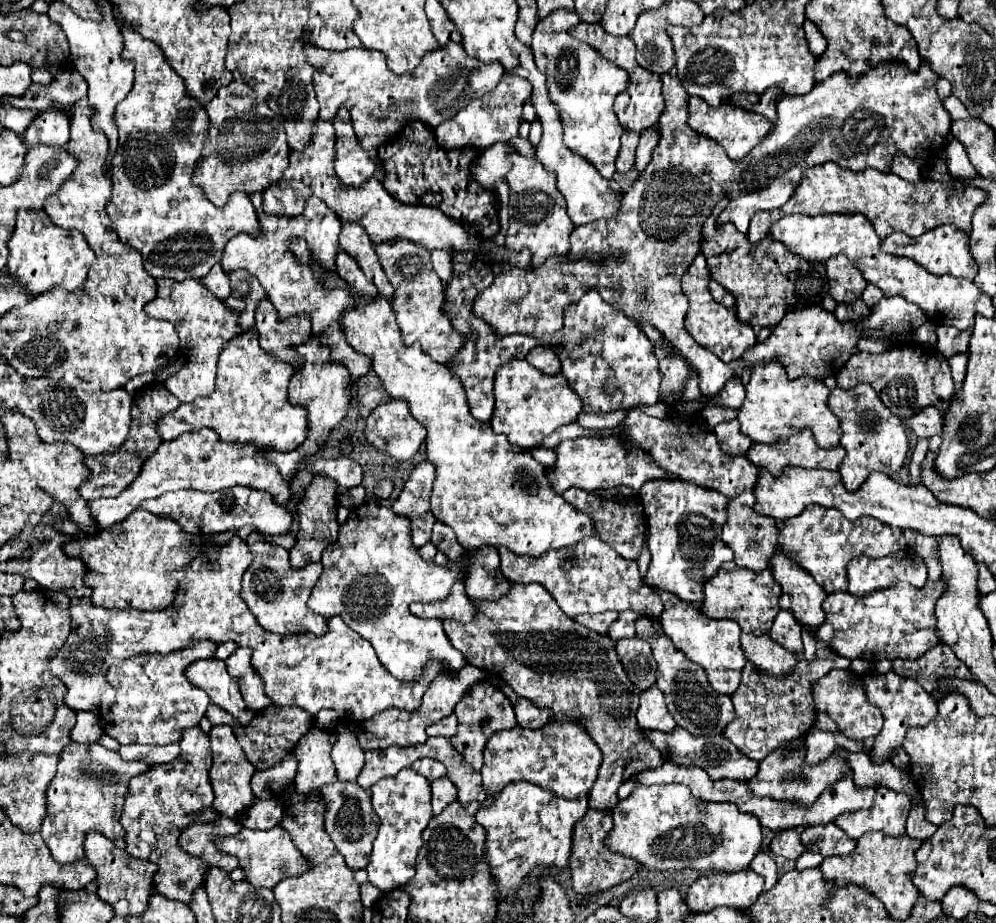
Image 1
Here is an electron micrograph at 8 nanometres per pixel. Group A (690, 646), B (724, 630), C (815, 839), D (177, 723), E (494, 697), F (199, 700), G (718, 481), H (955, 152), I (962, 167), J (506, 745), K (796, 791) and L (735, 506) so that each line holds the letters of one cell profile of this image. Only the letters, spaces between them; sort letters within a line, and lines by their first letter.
A B
C
D F
E
G
H I
J
K
L

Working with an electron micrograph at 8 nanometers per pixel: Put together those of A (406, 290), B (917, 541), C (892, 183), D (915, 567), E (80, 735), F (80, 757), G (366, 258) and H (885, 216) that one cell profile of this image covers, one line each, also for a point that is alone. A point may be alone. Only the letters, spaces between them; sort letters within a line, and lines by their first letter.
A
B
C H
D
E
F
G

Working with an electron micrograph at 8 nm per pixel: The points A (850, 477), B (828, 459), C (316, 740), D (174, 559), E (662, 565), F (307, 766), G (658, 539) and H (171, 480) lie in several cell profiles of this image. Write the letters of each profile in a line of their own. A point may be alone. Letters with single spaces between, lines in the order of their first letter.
A
B
C F
D
E G
H

